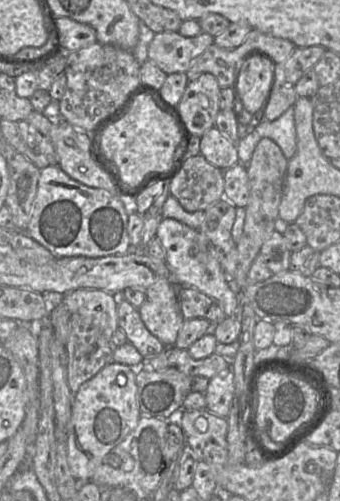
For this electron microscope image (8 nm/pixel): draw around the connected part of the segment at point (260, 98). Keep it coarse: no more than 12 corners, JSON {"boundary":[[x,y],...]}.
{"boundary":[[255,53],[234,86],[249,113],[267,105],[275,63]]}

